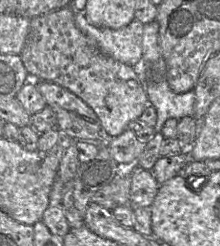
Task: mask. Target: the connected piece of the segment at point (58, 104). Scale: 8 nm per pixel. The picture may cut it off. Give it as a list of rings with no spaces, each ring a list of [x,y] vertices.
[[[49,81],[36,83],[57,118],[57,128],[62,135],[74,140],[98,141],[103,129],[95,112],[78,96]]]

